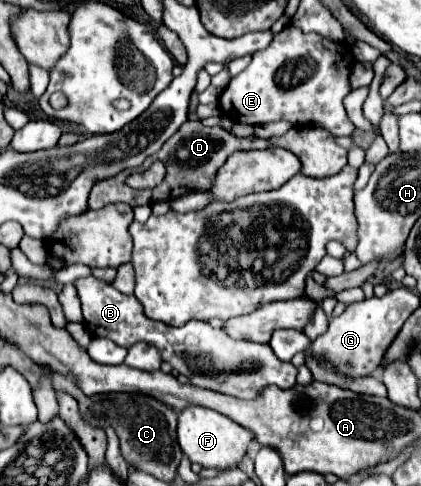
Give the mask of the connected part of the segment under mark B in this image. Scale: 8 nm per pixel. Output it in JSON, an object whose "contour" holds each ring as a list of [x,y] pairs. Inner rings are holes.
{"contour":[[[93,275],[77,279],[75,289],[79,293],[85,325],[91,335],[107,337],[125,349],[135,343],[155,345],[161,353],[161,359],[177,369],[181,375],[185,375],[195,387],[241,399],[253,399],[259,389],[267,385],[277,385],[279,389],[289,389],[295,385],[297,367],[293,363],[279,361],[269,345],[233,339],[225,335],[223,329],[215,329],[209,323],[195,319],[187,321],[181,327],[169,327],[161,321],[153,321],[141,313],[141,303],[135,295],[125,295],[117,291],[111,283],[95,279]],[[207,355],[211,355],[213,371],[207,371]]]}

